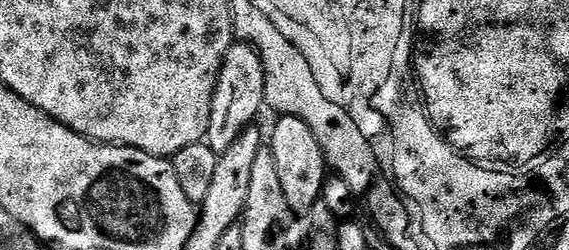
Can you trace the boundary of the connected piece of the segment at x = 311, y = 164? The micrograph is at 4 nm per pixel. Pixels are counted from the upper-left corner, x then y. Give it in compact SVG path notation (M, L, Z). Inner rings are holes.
M299 117L277 118L274 125L274 134L269 134L268 149L274 156L273 172L276 174L276 183L284 191L284 199L288 199L290 210L299 215L307 215L312 207L322 199L322 188L328 180L328 166L326 156L316 139L312 135L312 127L304 123Z

